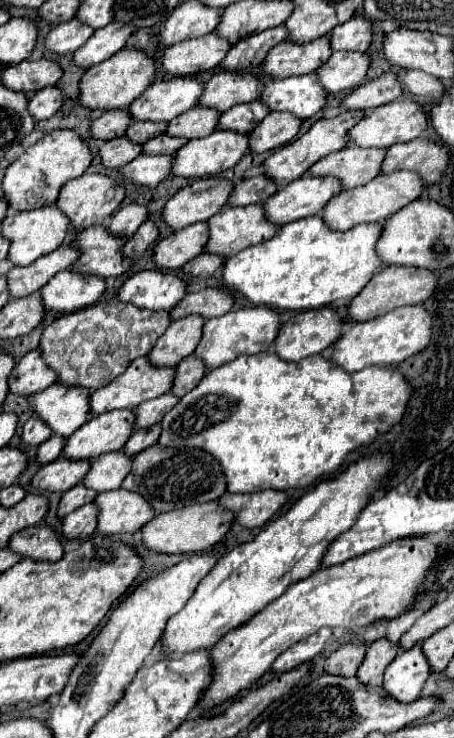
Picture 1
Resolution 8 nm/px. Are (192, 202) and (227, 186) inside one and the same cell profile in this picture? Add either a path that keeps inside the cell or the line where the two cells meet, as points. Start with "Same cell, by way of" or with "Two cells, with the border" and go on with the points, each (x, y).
Same cell, by way of (209, 198)

